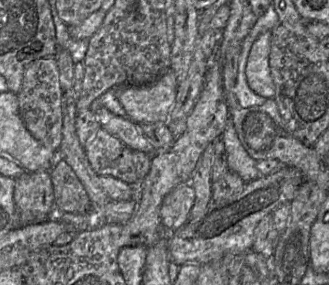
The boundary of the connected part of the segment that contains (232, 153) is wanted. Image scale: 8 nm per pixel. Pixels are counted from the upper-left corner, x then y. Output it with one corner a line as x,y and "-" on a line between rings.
231,119
228,120
222,139
224,141
227,164
230,171
237,173
245,183
262,176
256,168
257,161
243,147

